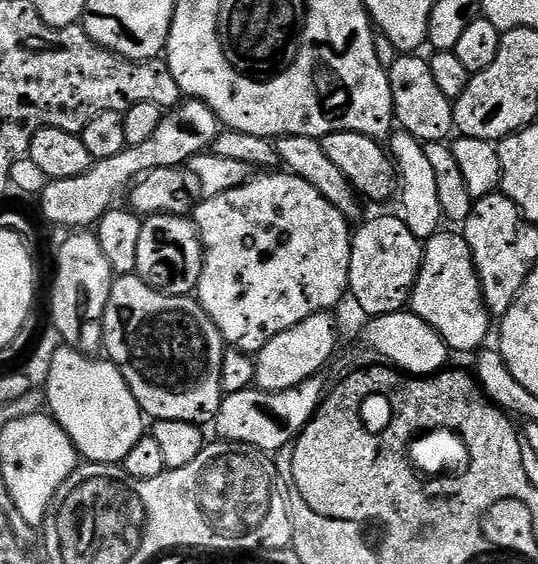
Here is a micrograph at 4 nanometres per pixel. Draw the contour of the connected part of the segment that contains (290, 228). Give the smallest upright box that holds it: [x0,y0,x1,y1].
[193,171,352,355]

